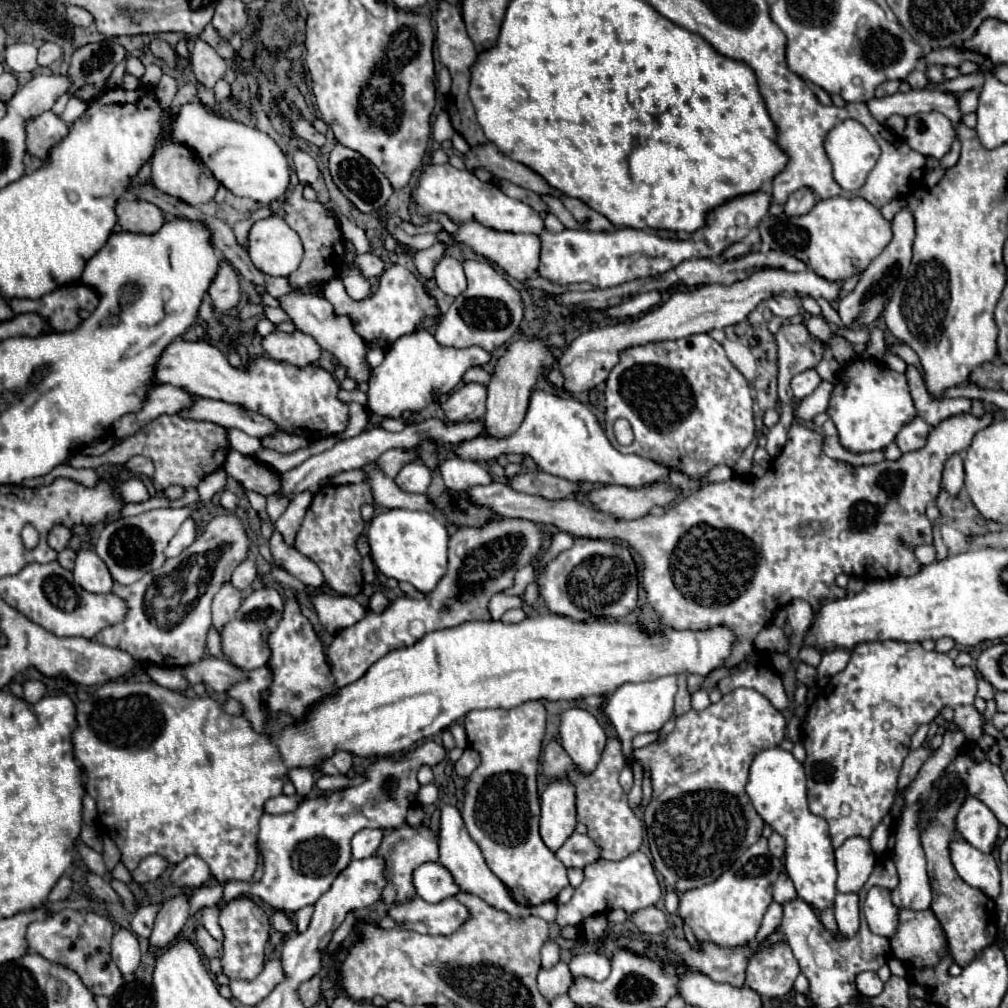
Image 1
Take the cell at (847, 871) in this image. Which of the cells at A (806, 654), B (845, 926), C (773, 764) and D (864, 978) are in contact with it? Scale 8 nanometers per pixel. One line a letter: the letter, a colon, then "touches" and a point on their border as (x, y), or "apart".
A: apart
B: touches (847, 892)
C: touches (836, 870)
D: apart

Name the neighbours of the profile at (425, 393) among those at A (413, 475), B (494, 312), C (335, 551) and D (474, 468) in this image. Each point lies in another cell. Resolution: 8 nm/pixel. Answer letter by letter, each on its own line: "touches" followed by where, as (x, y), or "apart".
A: apart
B: touches (459, 348)
C: apart
D: apart

